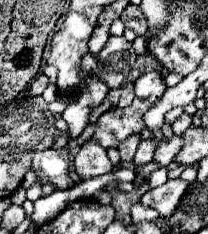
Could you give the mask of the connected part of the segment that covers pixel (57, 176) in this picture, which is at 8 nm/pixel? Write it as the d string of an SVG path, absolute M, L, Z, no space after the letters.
M46 149L34 155L32 169L42 179L42 183L50 181L58 189L74 187L74 181L70 177L70 153L66 149Z

